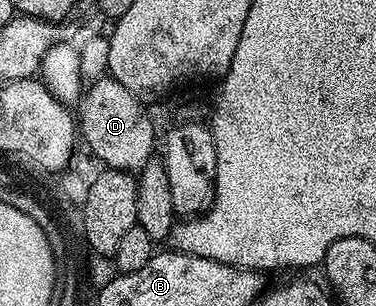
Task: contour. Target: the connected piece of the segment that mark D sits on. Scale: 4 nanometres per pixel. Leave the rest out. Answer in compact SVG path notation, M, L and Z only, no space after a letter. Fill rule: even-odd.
M103 77L89 84L88 92L81 98L80 139L90 146L90 151L111 171L137 173L155 154L154 123L146 112L147 104L137 99L120 81Z

